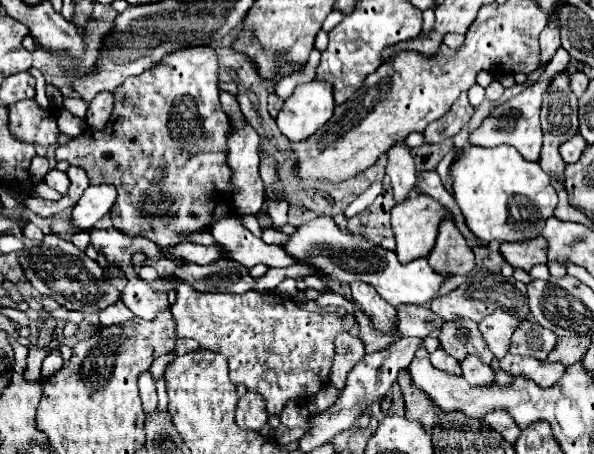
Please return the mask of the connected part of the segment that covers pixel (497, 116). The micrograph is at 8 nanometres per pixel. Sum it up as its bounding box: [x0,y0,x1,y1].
[470,46,570,160]

